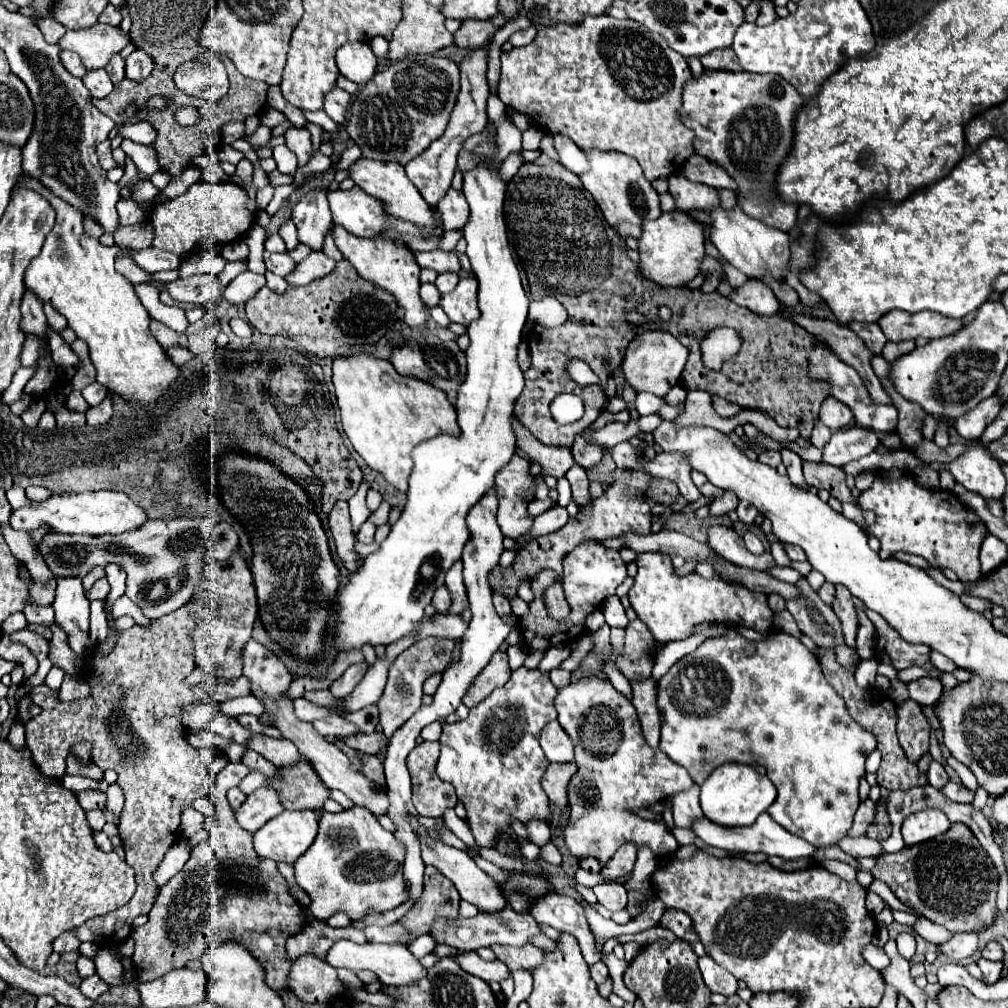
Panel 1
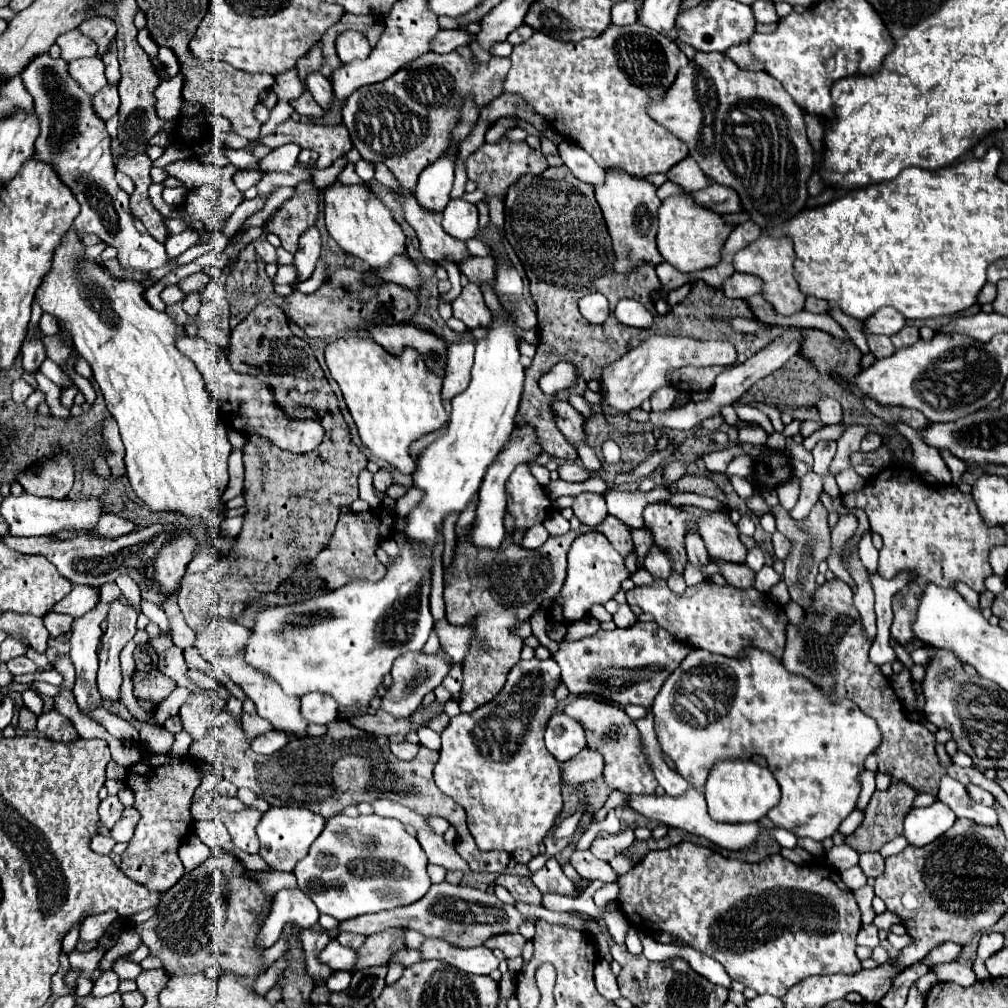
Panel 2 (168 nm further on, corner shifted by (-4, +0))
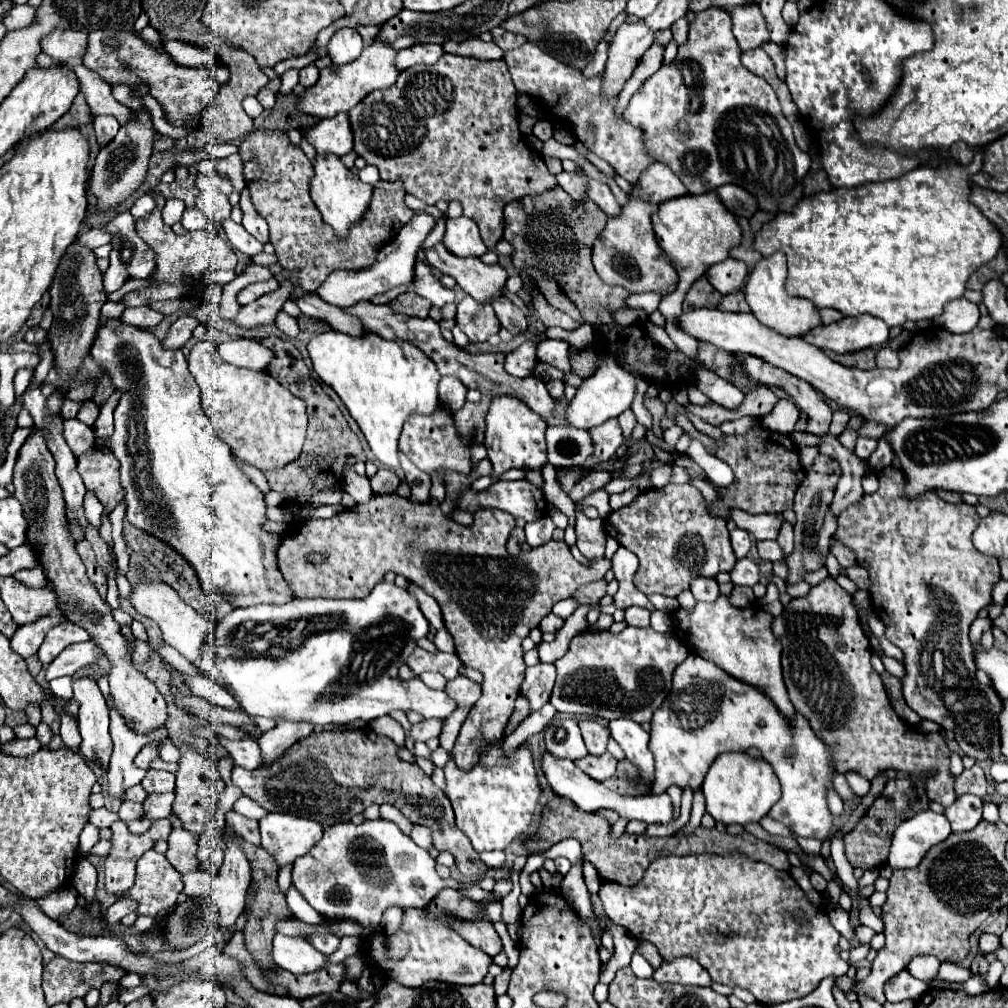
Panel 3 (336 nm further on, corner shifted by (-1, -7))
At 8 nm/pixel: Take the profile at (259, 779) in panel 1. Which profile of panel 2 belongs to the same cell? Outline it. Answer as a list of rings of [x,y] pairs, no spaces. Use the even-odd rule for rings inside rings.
[[[239,789],[239,793],[237,793],[237,797],[247,805],[247,807],[255,807],[255,809],[261,809],[261,813],[265,813],[267,809],[269,809],[269,805],[267,805],[267,801],[261,801],[253,791],[249,791],[249,789]]]

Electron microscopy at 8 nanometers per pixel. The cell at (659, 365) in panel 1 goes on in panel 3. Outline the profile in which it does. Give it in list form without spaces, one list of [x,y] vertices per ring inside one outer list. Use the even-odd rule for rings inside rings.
[[[606,360],[600,364],[600,368],[594,372],[594,376],[586,378],[584,384],[578,388],[574,400],[570,402],[570,408],[566,412],[566,418],[572,426],[590,430],[592,426],[598,426],[610,418],[618,418],[624,410],[632,406],[632,400],[636,396],[636,378],[616,366],[612,360]]]

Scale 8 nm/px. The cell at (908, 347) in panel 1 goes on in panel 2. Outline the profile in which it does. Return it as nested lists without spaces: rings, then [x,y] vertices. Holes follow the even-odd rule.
[[[909,325],[903,327],[897,335],[891,337],[891,341],[893,341],[893,345],[895,345],[897,349],[909,347],[909,345],[913,345],[917,339],[919,339],[919,329],[917,329],[917,327],[909,327]]]

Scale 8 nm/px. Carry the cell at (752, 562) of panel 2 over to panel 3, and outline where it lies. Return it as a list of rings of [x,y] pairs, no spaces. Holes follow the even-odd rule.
[[[750,558],[738,560],[730,572],[732,584],[736,584],[736,586],[754,586],[758,582],[758,574],[760,574],[758,566]]]

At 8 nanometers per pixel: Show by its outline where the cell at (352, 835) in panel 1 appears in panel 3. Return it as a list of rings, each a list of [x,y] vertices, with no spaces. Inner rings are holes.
[[[382,818],[364,820],[360,826],[342,822],[326,828],[322,840],[294,862],[292,886],[324,918],[350,918],[360,926],[378,928],[380,918],[392,906],[402,910],[422,908],[442,888],[461,889],[461,882],[454,878],[442,880],[434,866],[434,858],[416,846],[394,822]]]

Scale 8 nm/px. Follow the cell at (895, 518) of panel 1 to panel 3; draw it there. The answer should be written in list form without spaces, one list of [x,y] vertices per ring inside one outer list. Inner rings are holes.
[[[894,466],[884,468],[878,480],[878,492],[864,494],[858,504],[852,504],[838,516],[838,530],[834,532],[834,538],[838,538],[844,546],[854,548],[858,564],[870,572],[872,608],[886,626],[886,638],[904,652],[906,676],[902,680],[902,694],[906,704],[920,718],[936,722],[946,732],[954,732],[956,742],[966,756],[972,756],[976,762],[998,760],[1002,756],[998,734],[1002,700],[994,688],[976,680],[976,664],[972,644],[968,640],[972,620],[992,602],[992,586],[1000,580],[998,560],[978,552],[972,544],[972,532],[978,526],[980,516],[974,506],[964,502],[948,504],[932,490],[922,496],[908,498],[904,492],[906,478]]]

